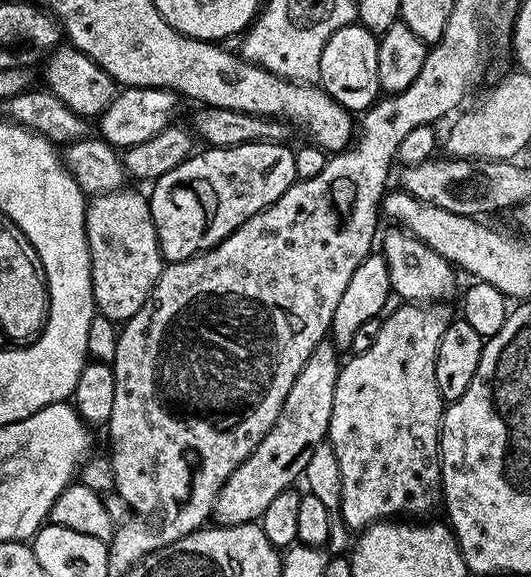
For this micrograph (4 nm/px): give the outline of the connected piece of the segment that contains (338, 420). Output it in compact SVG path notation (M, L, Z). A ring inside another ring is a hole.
M402 303L393 313L387 314L381 320L378 339L370 351L357 353L349 356L343 362L340 374L334 387L334 411L330 415L330 427L326 441L332 445L334 455L337 456L338 466L341 472L341 509L340 513L352 531L363 531L369 525L375 525L378 521L396 519L403 515L408 519L420 519L423 513L431 511L435 505L439 506L442 501L442 490L440 487L440 423L446 408L446 402L440 396L438 383L434 379L434 363L438 355L438 343L442 343L442 335L446 331L450 314L444 303Z

